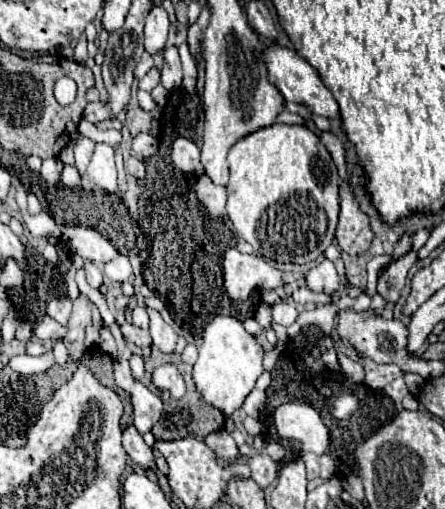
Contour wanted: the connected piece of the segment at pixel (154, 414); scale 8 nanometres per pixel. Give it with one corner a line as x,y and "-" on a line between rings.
116,358
114,360
114,374
116,376
116,384
120,388
124,388
130,396
132,396
132,406
134,406
134,428
140,434
146,434
152,430
152,426
160,420
162,416
162,398
156,396
154,392
150,392
142,382
134,380
130,374
130,366
128,360

